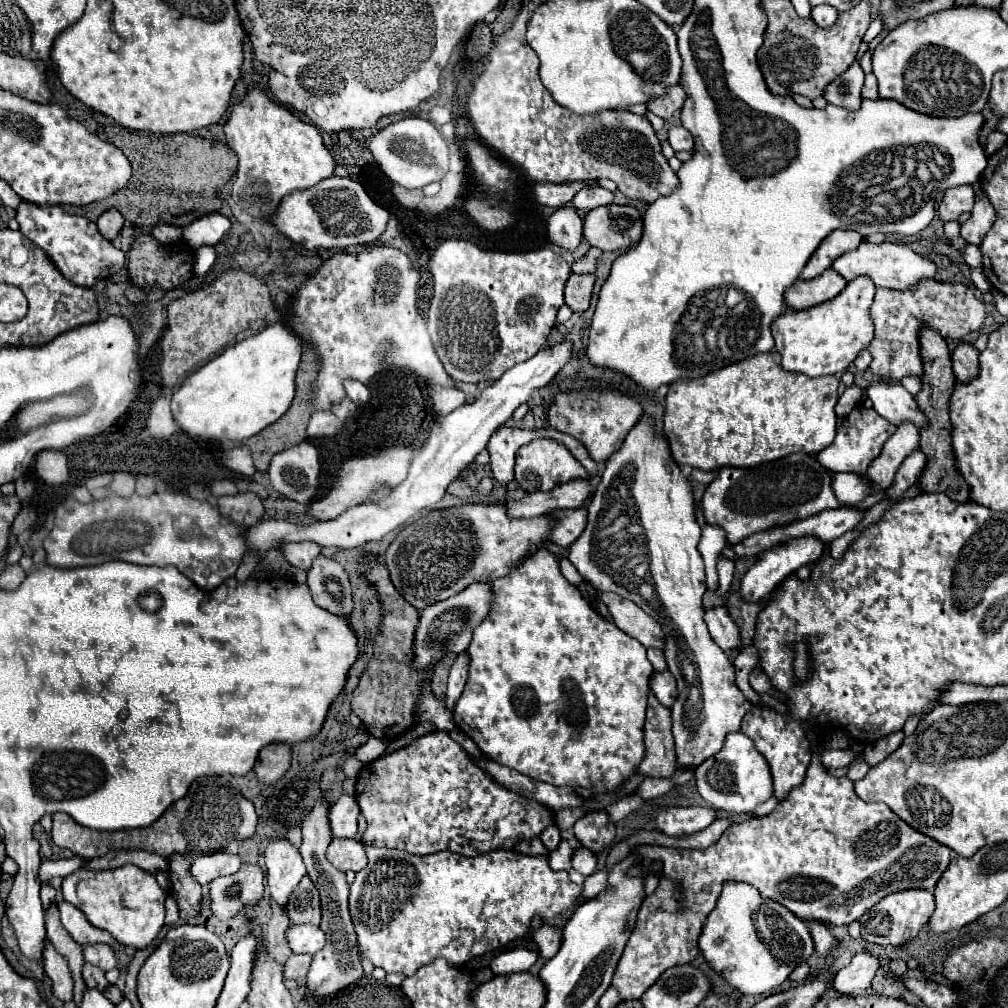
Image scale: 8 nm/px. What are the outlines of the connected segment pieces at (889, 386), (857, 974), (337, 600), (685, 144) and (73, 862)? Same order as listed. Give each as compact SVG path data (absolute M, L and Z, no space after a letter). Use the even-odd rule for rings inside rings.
M872 383L866 389L866 397L874 403L876 413L892 425L912 421L916 427L922 427L926 423L926 417L918 411L914 397L900 383Z
M856 953L852 961L836 973L832 987L840 995L864 993L870 987L876 971L878 971L878 957L870 953Z
M318 557L308 571L308 587L318 607L338 617L352 615L352 595L346 571L328 557Z
M682 125L668 129L668 143L672 145L674 151L692 151L692 147L694 147L692 135Z
M74 857L74 859L58 859L58 861L44 861L40 865L40 879L46 881L50 877L62 877L66 871L78 871L86 865L86 859Z

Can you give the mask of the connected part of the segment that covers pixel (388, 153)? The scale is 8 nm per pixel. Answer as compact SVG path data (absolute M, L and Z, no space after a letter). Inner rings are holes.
M420 117L400 119L368 139L368 149L382 169L382 173L406 189L418 189L428 183L440 181L448 171L448 145L438 129Z

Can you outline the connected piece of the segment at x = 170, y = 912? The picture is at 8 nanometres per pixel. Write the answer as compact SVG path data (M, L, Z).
M168 895L166 897L166 925L174 925L178 921L178 907L176 907L176 901Z

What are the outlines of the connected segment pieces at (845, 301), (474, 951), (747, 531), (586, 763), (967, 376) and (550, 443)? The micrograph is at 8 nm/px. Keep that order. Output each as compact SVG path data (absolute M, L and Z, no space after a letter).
M860 277L850 281L838 297L824 301L822 305L800 311L786 307L770 327L774 349L782 357L782 367L786 371L804 373L810 377L842 375L858 357L858 353L874 339L874 321L870 319L874 291L874 283L868 277Z
M366 847L366 855L368 865L356 873L350 885L348 909L358 937L358 953L386 973L404 973L408 977L436 957L444 957L450 965L462 967L472 957L498 951L514 939L524 937L536 913L546 923L562 927L580 905L582 885L572 883L566 871L552 871L546 857L528 857L504 849L476 857L462 857L450 851L418 857L406 851L376 847Z
M804 453L788 455L754 469L722 467L702 497L702 513L706 523L720 527L726 533L728 545L736 545L742 539L770 527L786 525L790 521L816 515L824 509L838 507L842 505L832 491L826 469L816 461L816 457Z
M538 549L530 553L524 563L520 563L514 571L506 577L494 579L490 583L490 591L494 595L490 615L474 629L470 647L466 649L470 663L468 663L468 681L464 693L454 709L456 725L478 745L478 749L522 775L528 775L536 781L552 783L552 785L570 785L578 791L586 791L586 799L592 799L598 793L614 793L622 787L622 783L634 775L636 765L644 757L644 717L646 717L646 699L648 699L648 677L654 671L652 663L646 659L646 647L636 639L630 639L624 631L618 631L612 621L602 619L592 605L580 595L578 587L568 583L560 573L560 557L550 553L548 549Z
M960 343L952 351L952 369L960 383L966 383L966 381L974 379L974 375L978 375L978 367L980 367L978 355L980 353L970 343Z
M534 439L526 443L522 449L518 449L516 455L516 483L528 491L550 491L552 487L574 481L574 479L588 479L588 471L572 457L572 453L554 439Z

